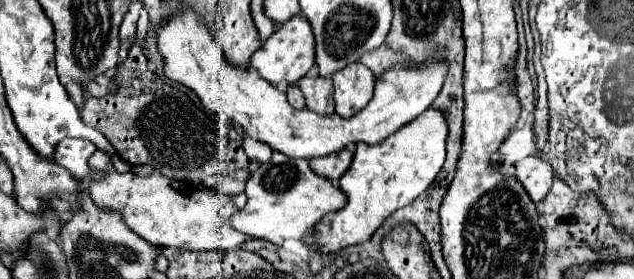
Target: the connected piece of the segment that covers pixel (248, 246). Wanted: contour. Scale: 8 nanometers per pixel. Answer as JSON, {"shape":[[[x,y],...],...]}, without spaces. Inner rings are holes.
{"shape":[[[252,239],[242,245],[242,249],[246,251],[256,251],[261,248],[266,248],[274,252],[277,252],[278,250],[277,245],[274,245],[273,243],[267,242],[267,241],[262,241],[260,239]]]}

